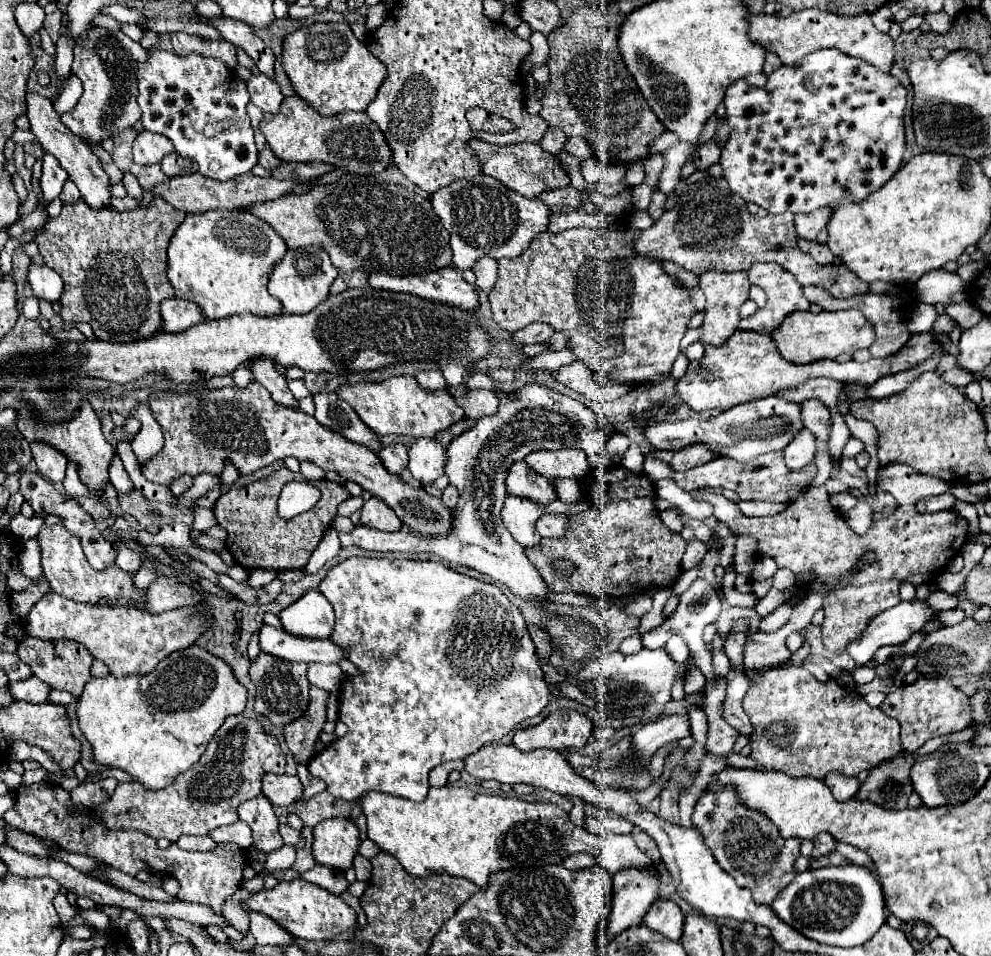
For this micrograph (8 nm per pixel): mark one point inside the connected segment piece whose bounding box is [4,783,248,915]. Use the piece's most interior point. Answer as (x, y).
(208, 878)

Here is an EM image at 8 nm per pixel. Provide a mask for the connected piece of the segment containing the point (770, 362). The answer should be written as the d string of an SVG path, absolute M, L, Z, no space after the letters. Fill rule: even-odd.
M736 331L730 337L730 343L726 343L726 347L706 347L704 359L690 363L688 373L682 379L678 379L676 395L680 397L682 403L686 403L694 411L708 411L708 409L722 411L722 409L730 409L740 403L746 403L750 399L770 397L784 389L794 389L814 377L832 377L832 379L842 379L850 383L872 385L884 375L908 371L910 367L924 363L924 359L928 359L940 347L942 345L934 341L932 333L920 333L920 335L912 335L912 339L902 351L886 359L870 359L868 363L858 363L854 359L848 363L822 359L810 365L796 365L782 359L782 355L776 349L776 343L768 335L754 333L754 331Z

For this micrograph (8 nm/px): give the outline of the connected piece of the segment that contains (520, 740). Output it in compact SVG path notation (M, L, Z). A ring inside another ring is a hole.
M556 711L550 713L536 727L528 727L514 733L514 747L520 751L532 751L538 747L564 751L564 749L580 749L592 735L592 721L576 711Z

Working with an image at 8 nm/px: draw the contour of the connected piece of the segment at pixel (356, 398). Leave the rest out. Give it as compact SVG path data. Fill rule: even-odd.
M410 375L390 377L382 383L358 383L338 387L338 397L352 405L358 417L378 435L408 435L408 437L434 437L464 417L464 409L456 405L454 397L442 391L426 391Z

